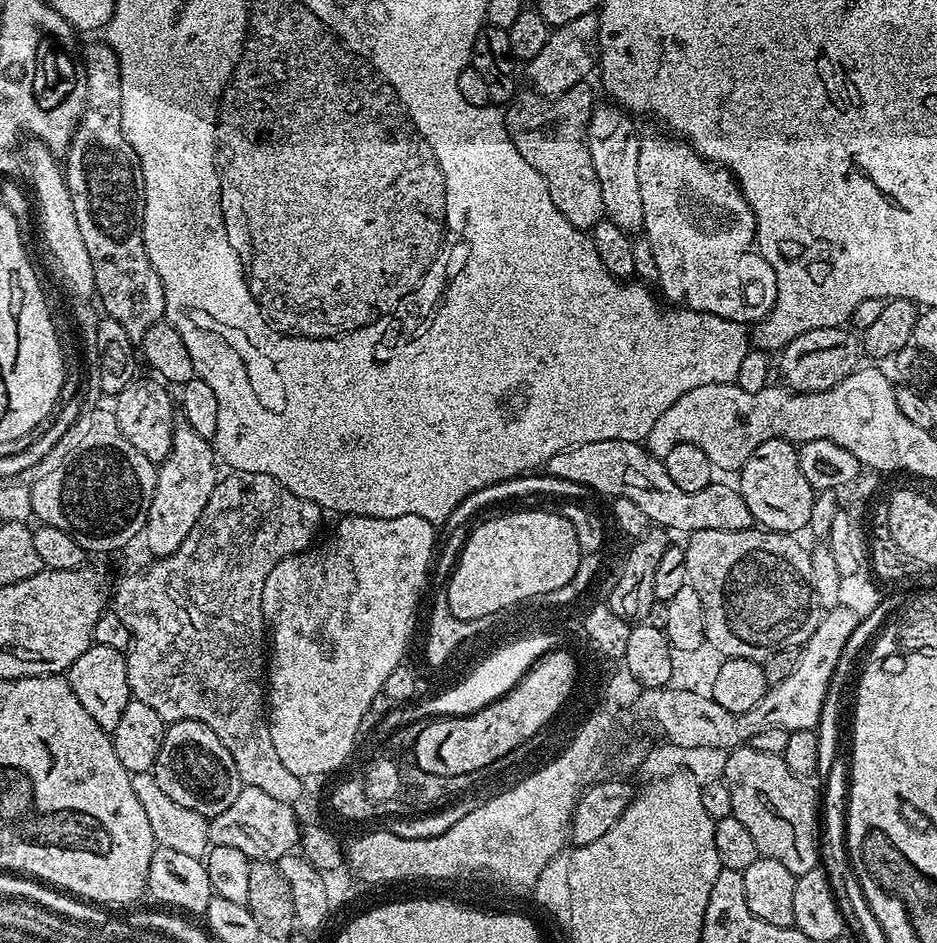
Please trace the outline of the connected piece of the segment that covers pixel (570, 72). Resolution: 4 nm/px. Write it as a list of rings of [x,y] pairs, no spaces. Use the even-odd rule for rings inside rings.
[[[593,11],[583,14],[564,25],[555,27],[548,35],[546,45],[542,46],[542,51],[536,54],[534,58],[525,63],[526,76],[531,84],[529,84],[540,95],[544,96],[560,96],[568,89],[572,89],[574,85],[583,83],[588,74],[597,67],[600,52],[600,20],[599,15]]]

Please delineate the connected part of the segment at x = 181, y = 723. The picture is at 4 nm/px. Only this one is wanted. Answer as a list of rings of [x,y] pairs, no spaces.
[[[178,720],[165,727],[162,750],[158,750],[158,758],[150,771],[158,786],[162,786],[162,791],[174,798],[178,806],[198,810],[198,814],[209,818],[222,814],[226,806],[232,805],[242,787],[238,766],[234,766],[230,750],[218,742],[218,734],[214,734],[214,730],[193,720]]]

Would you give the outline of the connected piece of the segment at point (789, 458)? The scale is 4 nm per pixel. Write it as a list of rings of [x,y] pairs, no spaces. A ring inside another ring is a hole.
[[[771,440],[762,442],[758,450],[738,473],[738,489],[749,507],[753,521],[759,527],[770,532],[800,534],[810,522],[811,507],[814,506],[817,493],[806,482],[798,466],[798,448],[789,440]]]

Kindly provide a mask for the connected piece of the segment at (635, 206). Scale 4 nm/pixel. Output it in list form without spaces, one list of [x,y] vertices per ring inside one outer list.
[[[597,105],[592,109],[588,123],[590,162],[594,166],[594,174],[598,174],[605,217],[624,231],[636,232],[644,224],[642,194],[638,187],[638,150],[641,139],[636,134],[633,117],[617,105],[609,105]]]

